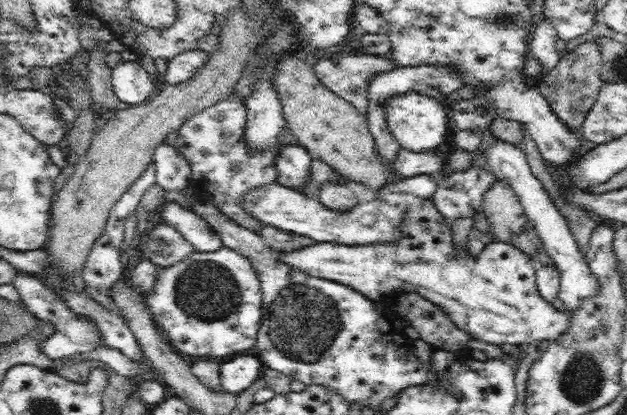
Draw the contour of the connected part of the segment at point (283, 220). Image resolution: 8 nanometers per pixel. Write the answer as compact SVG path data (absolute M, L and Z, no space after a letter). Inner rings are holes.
M277 182L263 184L245 192L241 196L243 207L249 215L253 215L263 226L273 226L287 232L301 234L316 240L318 243L337 243L360 246L365 244L385 244L401 236L403 210L397 205L391 205L381 198L368 202L358 202L345 212L331 210L325 207L319 199L301 194L291 187Z

